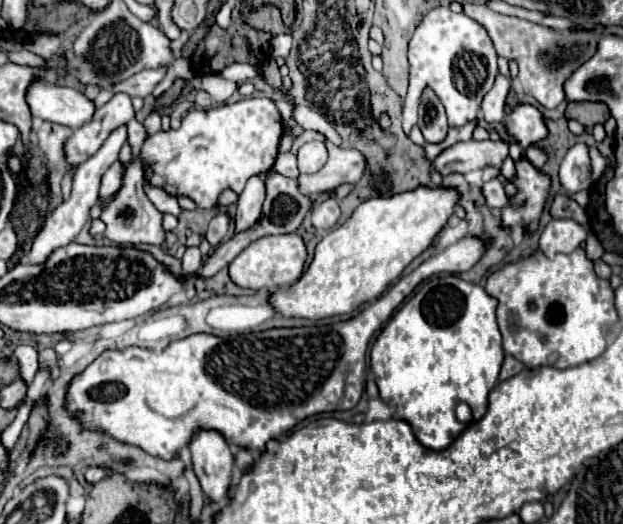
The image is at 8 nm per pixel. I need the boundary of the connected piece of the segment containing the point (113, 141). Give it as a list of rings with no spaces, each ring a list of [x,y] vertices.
[[[118,127],[118,131],[110,133],[110,137],[106,139],[106,143],[98,149],[96,155],[92,155],[88,161],[80,163],[78,169],[76,169],[76,175],[74,175],[74,185],[72,185],[72,195],[68,201],[64,201],[60,207],[56,207],[54,211],[48,213],[46,221],[44,221],[44,227],[42,231],[38,233],[38,237],[34,239],[34,245],[32,245],[32,251],[30,251],[30,257],[28,261],[30,263],[44,263],[50,255],[50,251],[54,251],[56,247],[62,247],[66,243],[70,243],[72,239],[76,239],[76,235],[80,233],[80,229],[84,227],[84,223],[88,221],[88,213],[90,213],[90,207],[96,205],[98,201],[98,187],[100,187],[100,177],[104,175],[104,171],[114,163],[118,161],[118,153],[120,153],[120,147],[126,143],[126,127]]]

